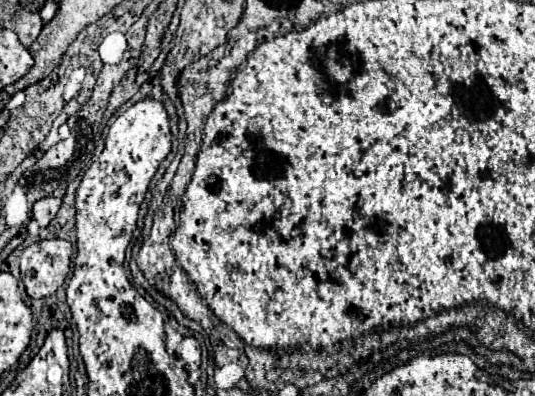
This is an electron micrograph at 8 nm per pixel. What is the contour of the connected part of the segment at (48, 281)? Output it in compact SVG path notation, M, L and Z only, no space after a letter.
M41 240L21 254L21 280L33 300L47 298L65 282L73 246L67 240Z

